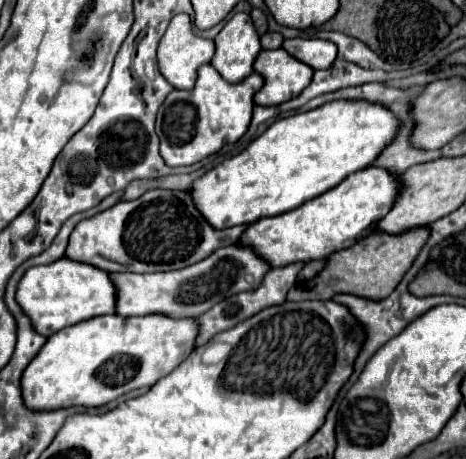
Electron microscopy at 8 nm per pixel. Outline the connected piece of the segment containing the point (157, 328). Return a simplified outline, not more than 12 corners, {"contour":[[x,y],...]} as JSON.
{"contour":[[94,317],[46,339],[28,409],[100,407],[152,387],[196,325]]}

